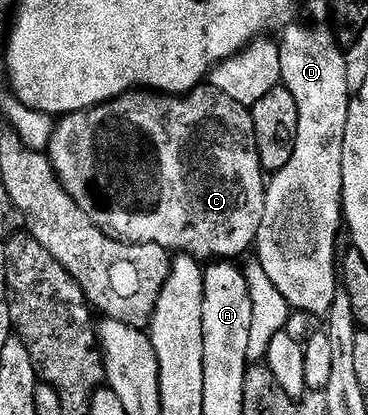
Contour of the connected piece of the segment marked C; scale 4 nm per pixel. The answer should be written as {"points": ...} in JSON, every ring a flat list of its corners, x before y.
{"points":[[204,82,192,92,184,92,182,96,132,90,126,96,118,96,108,104,99,104,86,112,69,112,66,116,58,117,45,151,61,186,65,186,65,190,81,206,81,210,91,215,95,224,110,232,116,240,123,240,127,244,156,244,175,254,194,256,200,262,211,262,239,258,235,256,242,252,250,253,257,238,257,230,261,230,261,218,265,218,267,180,255,145,253,118,248,105,233,102,233,98,221,94,210,83]]}

